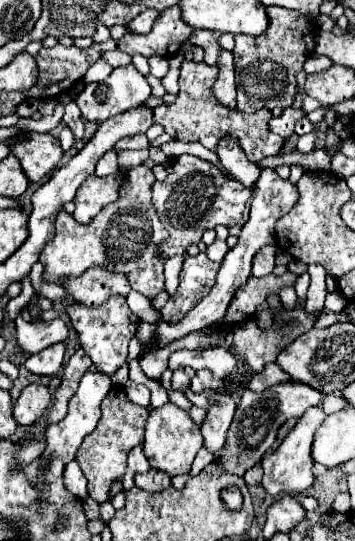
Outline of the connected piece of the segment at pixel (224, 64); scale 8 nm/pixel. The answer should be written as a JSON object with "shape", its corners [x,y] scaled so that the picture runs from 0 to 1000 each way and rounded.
{"shape":[[[623,94],[611,124],[617,124],[617,146],[600,157],[600,172],[617,183],[617,190],[662,201],[662,120],[656,120],[656,98],[651,94]]]}

